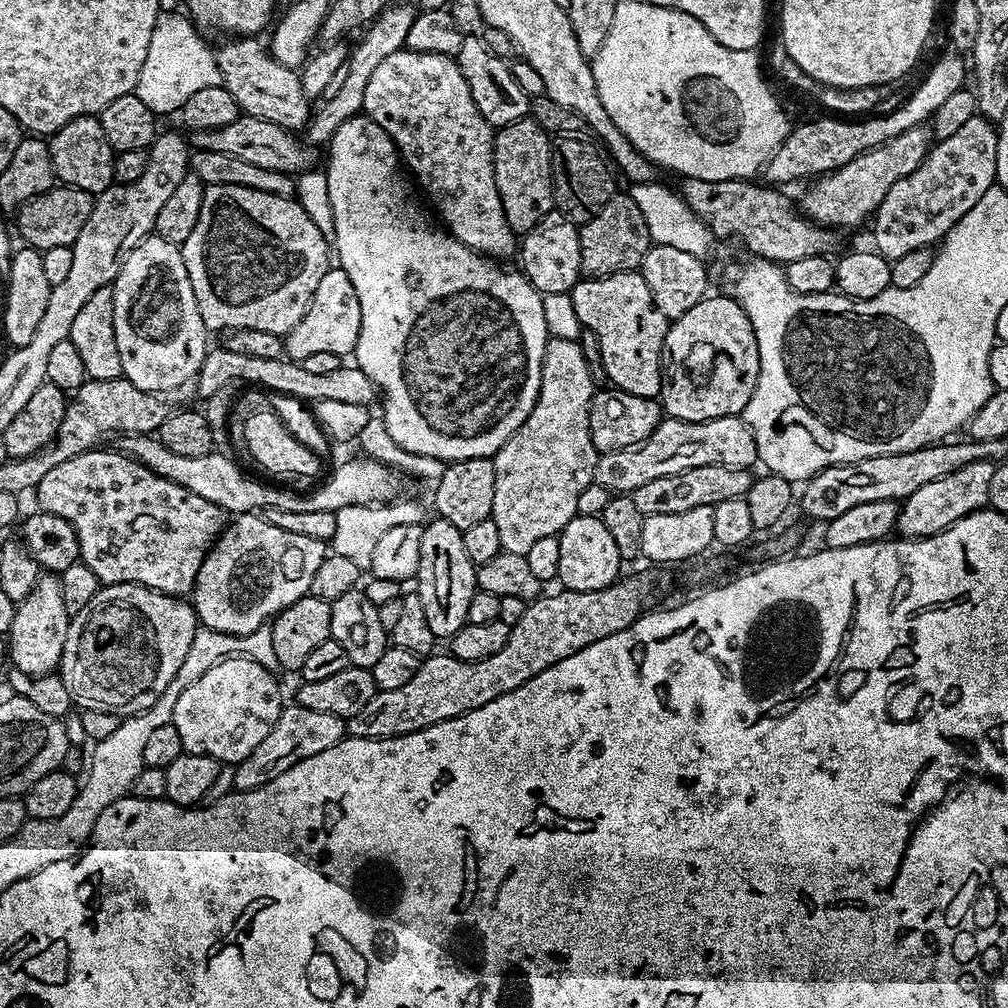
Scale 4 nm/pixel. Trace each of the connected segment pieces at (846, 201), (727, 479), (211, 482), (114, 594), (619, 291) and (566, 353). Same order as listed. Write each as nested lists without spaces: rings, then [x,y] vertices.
[[[919,126],[898,134],[884,145],[862,153],[847,162],[846,166],[813,179],[809,183],[812,185],[804,192],[803,215],[814,223],[823,224],[833,230],[858,227],[864,219],[867,221],[875,217],[882,198],[886,198],[886,190],[890,190],[894,182],[909,176],[924,161],[929,147],[929,133]]]
[[[694,466],[678,474],[666,474],[666,478],[654,478],[651,482],[638,486],[630,495],[634,498],[634,506],[642,510],[644,517],[654,514],[682,514],[682,510],[694,510],[694,506],[712,506],[718,502],[726,502],[726,498],[745,496],[753,479],[753,473],[746,468]]]
[[[128,434],[118,444],[119,451],[133,460],[142,462],[154,474],[162,478],[170,478],[170,482],[178,482],[178,486],[186,486],[186,490],[194,490],[198,498],[206,498],[206,502],[214,502],[226,514],[256,514],[265,508],[274,510],[290,510],[294,514],[306,510],[326,510],[337,512],[355,504],[386,504],[401,495],[400,480],[391,467],[382,461],[361,458],[348,460],[340,464],[332,472],[332,477],[321,488],[313,490],[309,496],[300,492],[291,492],[288,488],[271,488],[252,476],[247,476],[231,459],[231,455],[213,451],[202,454],[202,458],[185,458],[182,454],[174,454],[174,450],[166,450],[162,442],[152,434]]]
[[[105,584],[98,590],[98,594],[94,594],[94,598],[90,598],[90,606],[82,606],[82,610],[69,619],[68,633],[64,643],[64,653],[60,659],[58,675],[64,680],[66,690],[69,691],[73,705],[77,709],[106,710],[106,714],[114,714],[121,718],[135,716],[136,713],[145,712],[147,708],[154,706],[154,702],[158,702],[162,690],[166,690],[166,686],[170,686],[175,672],[178,671],[178,666],[182,666],[182,662],[190,650],[190,642],[194,642],[197,627],[196,609],[187,599],[167,596],[164,592],[155,592],[153,588],[147,588],[141,584]]]
[[[639,271],[610,274],[597,280],[582,278],[573,286],[572,301],[581,325],[596,335],[600,364],[611,383],[624,392],[649,398],[659,397],[662,361],[666,355],[664,339],[670,321],[650,294]]]
[[[557,336],[549,339],[542,358],[542,382],[534,410],[530,410],[520,429],[496,450],[494,506],[490,519],[498,526],[501,549],[510,554],[527,556],[534,542],[560,533],[578,515],[576,507],[582,490],[596,479],[598,453],[590,438],[590,406],[594,395],[592,368],[580,346],[575,340]]]

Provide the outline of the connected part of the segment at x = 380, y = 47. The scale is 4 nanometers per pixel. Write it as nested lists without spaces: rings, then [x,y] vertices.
[[[397,2],[390,3],[377,14],[375,20],[367,25],[364,33],[368,33],[361,38],[360,45],[351,49],[346,69],[335,85],[334,91],[323,101],[325,104],[317,112],[315,109],[314,115],[308,121],[308,127],[303,129],[303,139],[313,146],[327,145],[328,141],[335,136],[338,126],[342,126],[342,122],[357,119],[363,113],[370,74],[374,74],[376,67],[385,58],[390,58],[390,54],[401,51],[407,45],[410,26],[414,26],[414,18],[417,14],[418,8],[414,5],[397,4]]]

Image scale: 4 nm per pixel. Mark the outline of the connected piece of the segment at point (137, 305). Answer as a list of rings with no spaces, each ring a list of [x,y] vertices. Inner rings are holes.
[[[155,234],[148,235],[138,247],[128,251],[111,290],[114,298],[114,338],[118,342],[118,354],[122,354],[123,379],[143,392],[157,394],[172,392],[191,380],[193,383],[209,354],[210,333],[204,327],[202,314],[198,314],[198,302],[190,286],[190,274],[186,274],[186,262],[180,253],[180,245],[166,242],[166,238]]]

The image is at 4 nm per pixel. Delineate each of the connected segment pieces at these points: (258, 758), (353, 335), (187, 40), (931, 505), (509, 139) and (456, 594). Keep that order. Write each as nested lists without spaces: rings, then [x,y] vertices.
[[[295,702],[280,709],[278,722],[274,722],[274,730],[250,750],[246,759],[235,765],[231,787],[237,792],[265,788],[278,774],[286,774],[290,766],[310,758],[314,754],[322,754],[322,750],[330,750],[339,740],[345,739],[346,724],[341,717],[334,714],[321,714],[319,710],[306,710],[306,706]]]
[[[329,267],[328,272],[322,274],[322,282],[318,282],[318,290],[314,290],[314,298],[306,314],[302,314],[302,322],[298,322],[298,326],[283,337],[284,356],[297,362],[303,362],[314,354],[347,357],[347,352],[348,355],[355,353],[361,326],[362,306],[358,302],[354,282],[350,282],[343,268]]]
[[[179,11],[160,12],[155,20],[150,47],[146,60],[142,64],[142,70],[139,71],[134,95],[150,107],[156,115],[175,113],[195,91],[216,86],[222,82],[215,53],[211,47],[208,48],[199,35],[203,36],[195,23]]]
[[[979,460],[970,462],[970,466],[962,466],[962,470],[954,470],[954,474],[946,474],[946,478],[938,478],[938,482],[918,486],[918,490],[914,490],[914,494],[910,494],[900,504],[896,532],[904,538],[937,536],[971,512],[981,511],[987,505],[990,477],[994,475],[995,469],[993,461]]]
[[[531,118],[507,124],[495,133],[492,146],[494,178],[506,222],[510,222],[512,231],[517,234],[529,232],[546,213],[553,211],[552,145],[549,133]]]
[[[432,518],[423,525],[423,530],[420,565],[414,577],[415,591],[422,602],[422,610],[426,610],[426,622],[430,630],[438,638],[450,638],[463,624],[468,623],[466,610],[470,610],[470,598],[474,598],[478,590],[477,565],[472,564],[470,554],[466,554],[464,534],[458,526],[450,526],[450,522]]]

